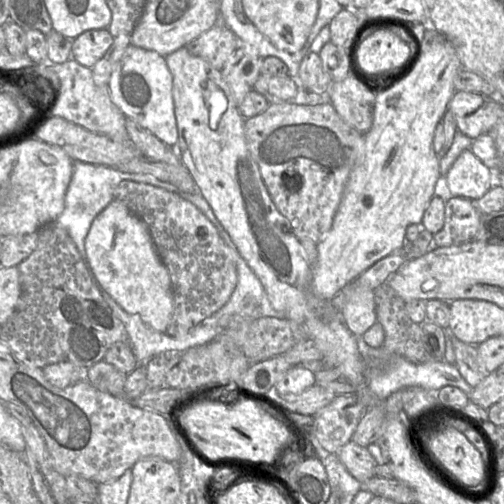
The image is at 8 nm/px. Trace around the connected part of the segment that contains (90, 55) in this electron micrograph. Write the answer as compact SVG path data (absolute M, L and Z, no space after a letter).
M108 28L87 30L72 40L72 58L92 68L108 51L114 37Z

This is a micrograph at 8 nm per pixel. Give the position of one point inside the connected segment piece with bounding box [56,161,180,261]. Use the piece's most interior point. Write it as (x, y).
(91, 189)

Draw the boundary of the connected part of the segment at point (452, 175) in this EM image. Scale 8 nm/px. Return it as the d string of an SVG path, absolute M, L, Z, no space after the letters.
M470 149L463 151L445 176L446 193L475 200L494 185L494 173Z

